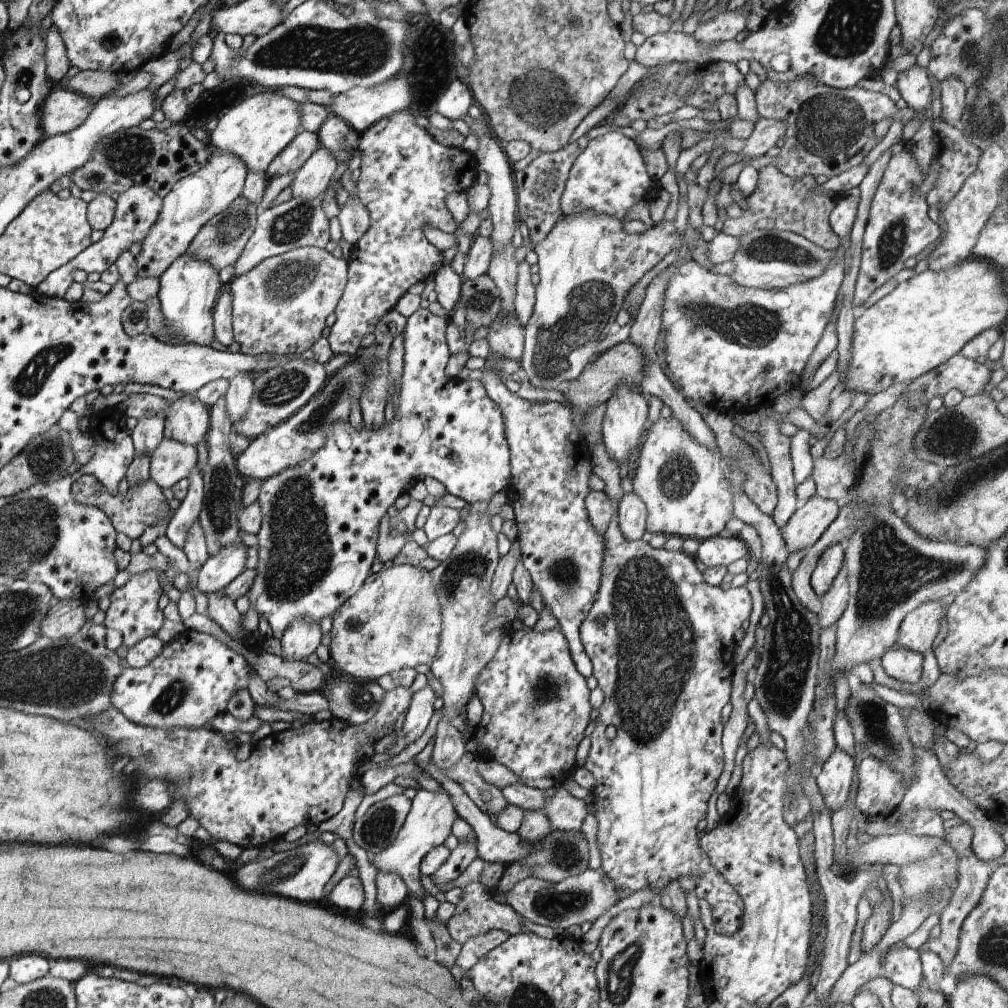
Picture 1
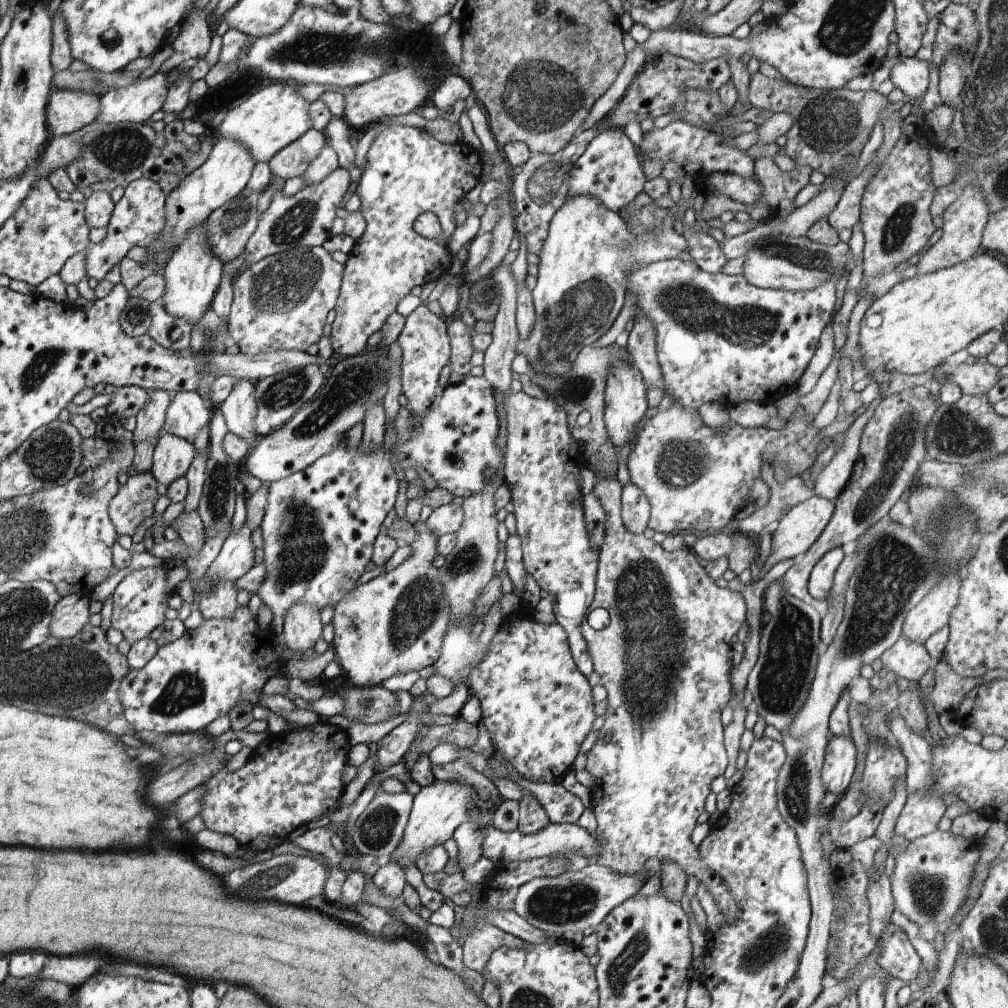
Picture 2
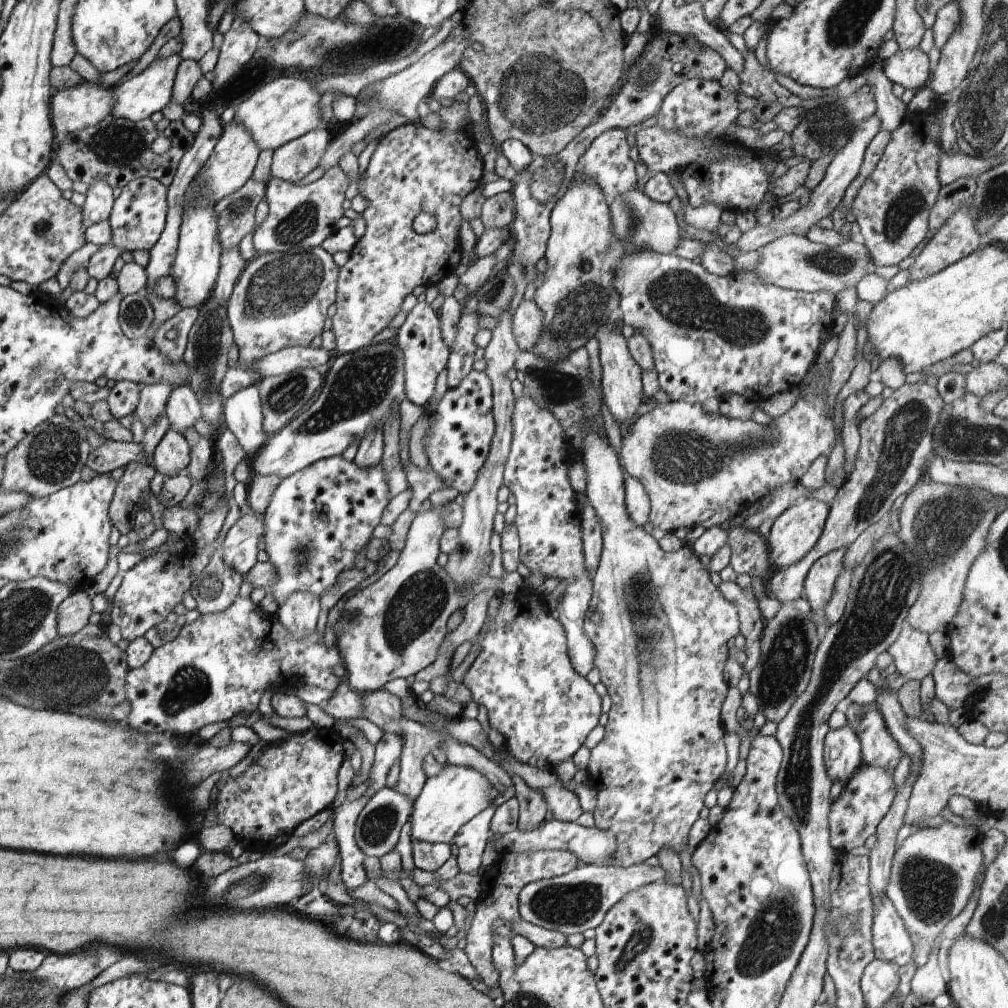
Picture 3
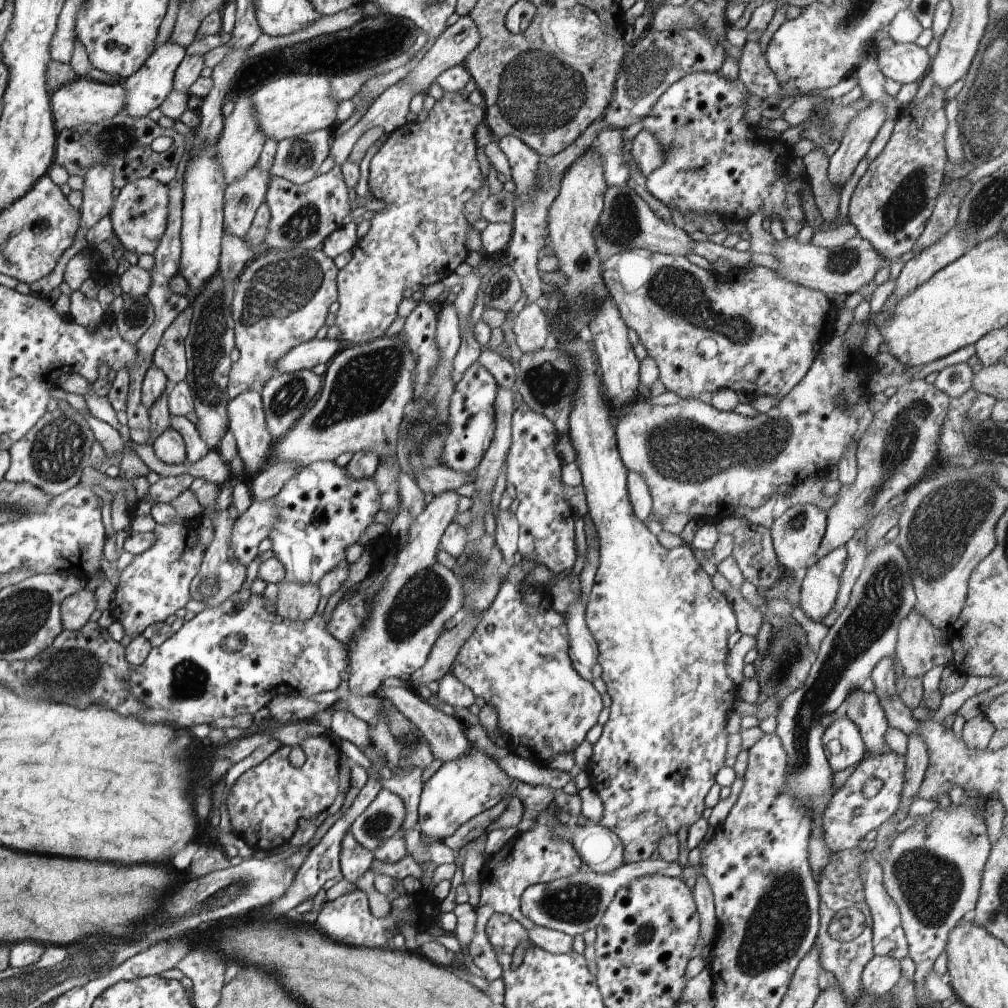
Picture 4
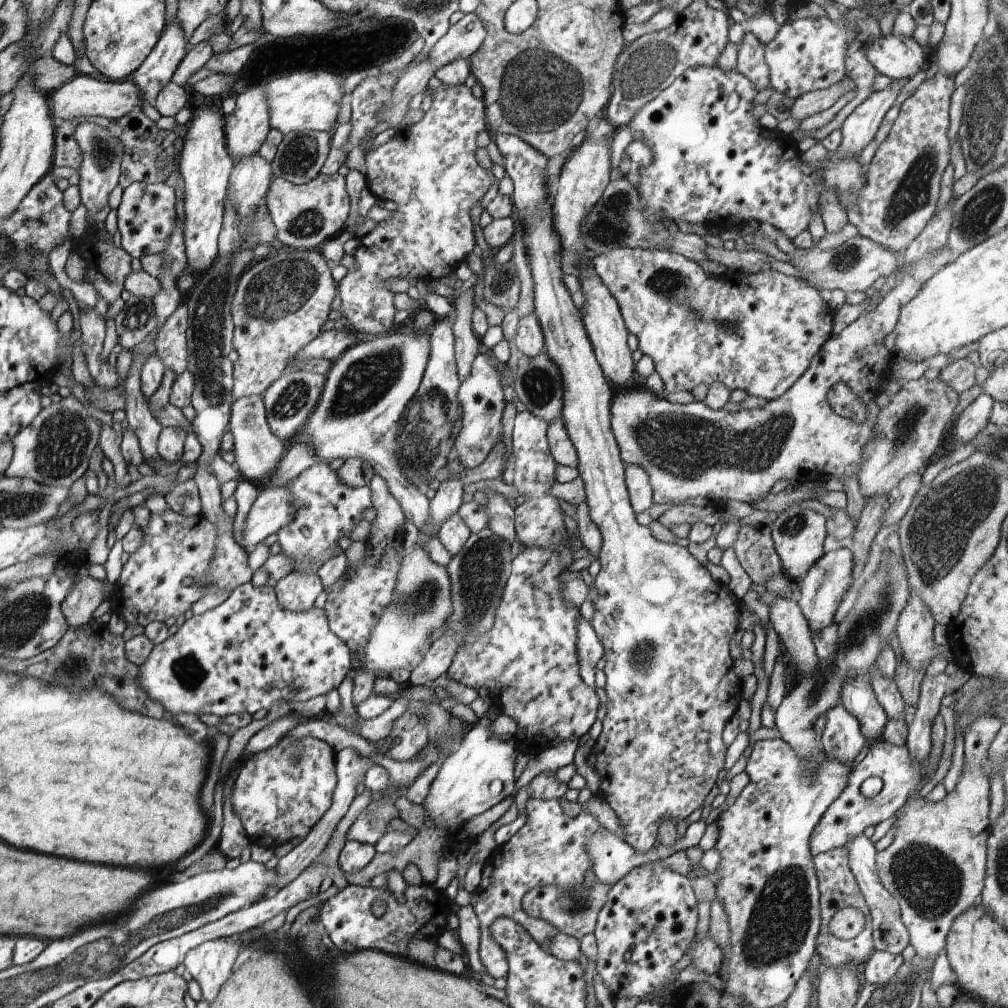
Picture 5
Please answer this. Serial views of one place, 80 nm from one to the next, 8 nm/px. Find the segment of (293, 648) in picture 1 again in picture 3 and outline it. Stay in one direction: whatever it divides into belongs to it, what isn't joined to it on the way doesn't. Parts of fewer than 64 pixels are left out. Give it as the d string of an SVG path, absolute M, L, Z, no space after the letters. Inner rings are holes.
M310 591L293 592L278 607L275 617L298 638L307 637L318 622L320 598Z

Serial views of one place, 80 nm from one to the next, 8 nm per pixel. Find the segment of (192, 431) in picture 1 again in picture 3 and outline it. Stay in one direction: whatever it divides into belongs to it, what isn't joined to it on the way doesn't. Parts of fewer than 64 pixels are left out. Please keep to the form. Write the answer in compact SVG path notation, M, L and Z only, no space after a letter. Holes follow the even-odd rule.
M186 383L176 385L168 397L165 413L174 431L183 432L194 427L196 420L201 418L201 405L193 388Z

